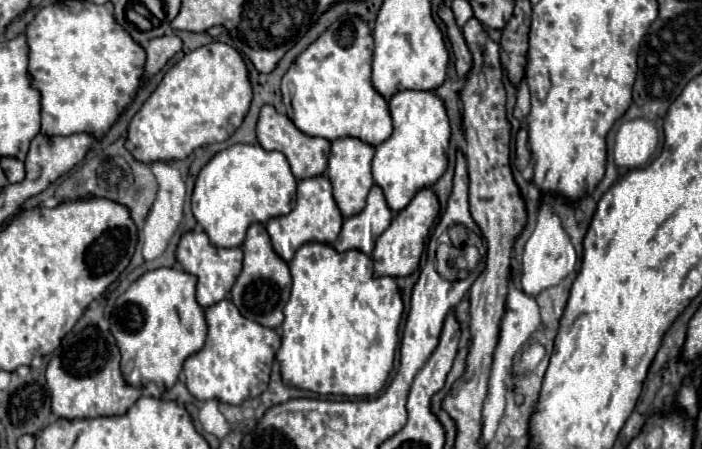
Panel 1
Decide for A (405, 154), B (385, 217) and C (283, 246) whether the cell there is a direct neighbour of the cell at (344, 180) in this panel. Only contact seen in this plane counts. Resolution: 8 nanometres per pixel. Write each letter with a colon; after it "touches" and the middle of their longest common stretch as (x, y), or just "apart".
A: touches (371, 166)
B: touches (364, 205)
C: touches (333, 196)

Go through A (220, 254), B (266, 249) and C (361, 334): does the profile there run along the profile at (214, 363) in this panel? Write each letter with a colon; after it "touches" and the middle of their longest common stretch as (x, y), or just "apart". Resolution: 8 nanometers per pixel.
A: touches (216, 302)
B: touches (250, 318)
C: touches (278, 347)

